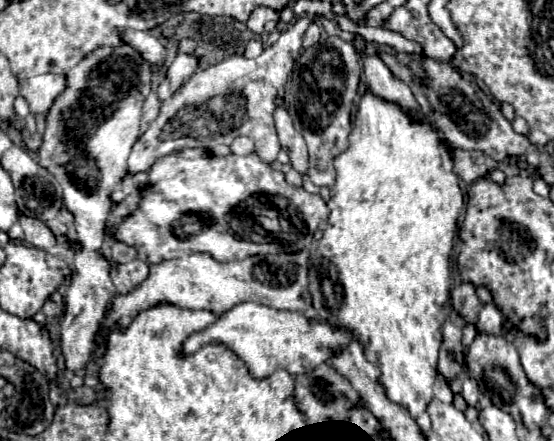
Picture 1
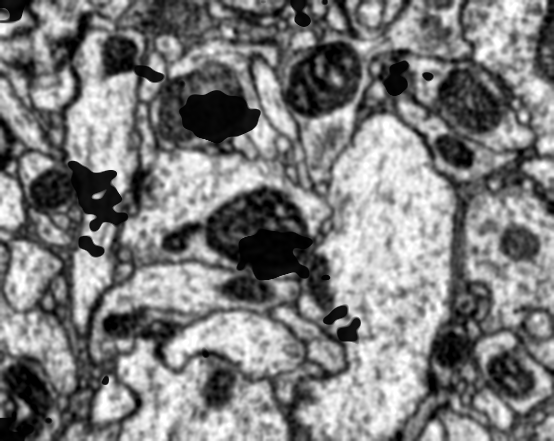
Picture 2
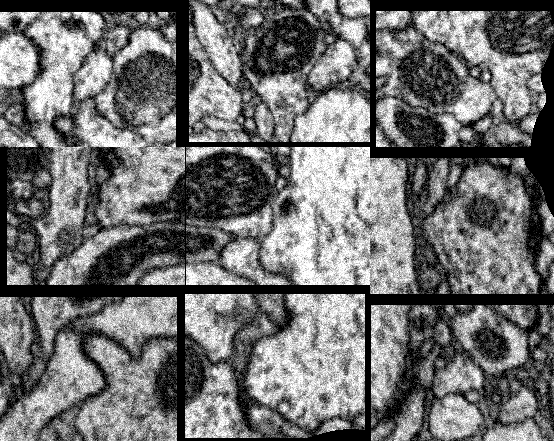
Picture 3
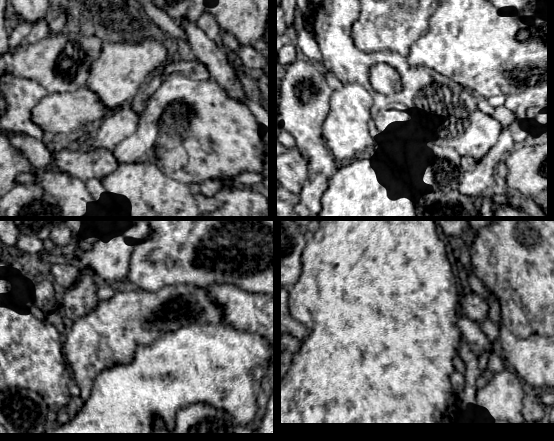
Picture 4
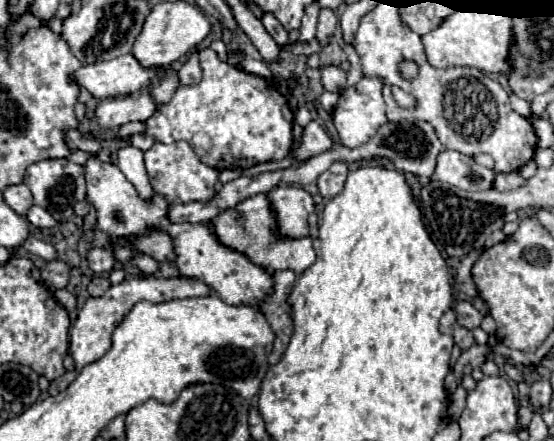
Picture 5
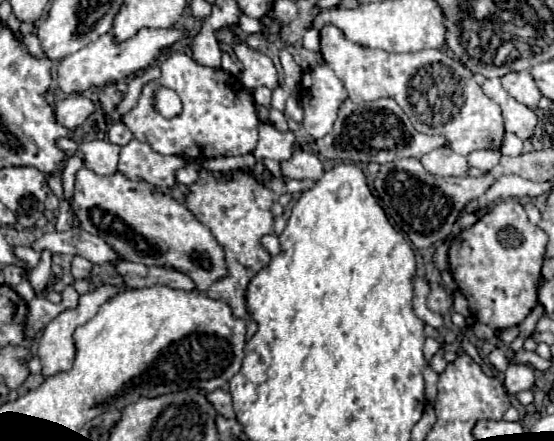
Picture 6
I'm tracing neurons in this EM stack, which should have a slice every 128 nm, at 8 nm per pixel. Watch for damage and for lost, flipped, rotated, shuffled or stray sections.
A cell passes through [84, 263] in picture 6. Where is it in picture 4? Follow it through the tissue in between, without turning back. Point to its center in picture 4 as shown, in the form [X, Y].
[66, 276]

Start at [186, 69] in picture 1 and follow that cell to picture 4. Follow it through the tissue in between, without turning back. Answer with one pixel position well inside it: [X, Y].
[124, 124]

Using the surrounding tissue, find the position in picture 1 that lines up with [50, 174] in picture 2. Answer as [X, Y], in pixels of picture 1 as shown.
[38, 178]

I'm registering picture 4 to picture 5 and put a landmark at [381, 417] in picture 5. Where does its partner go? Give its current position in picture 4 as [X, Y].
[387, 408]

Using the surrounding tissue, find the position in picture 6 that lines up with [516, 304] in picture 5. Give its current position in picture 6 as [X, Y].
[488, 285]

